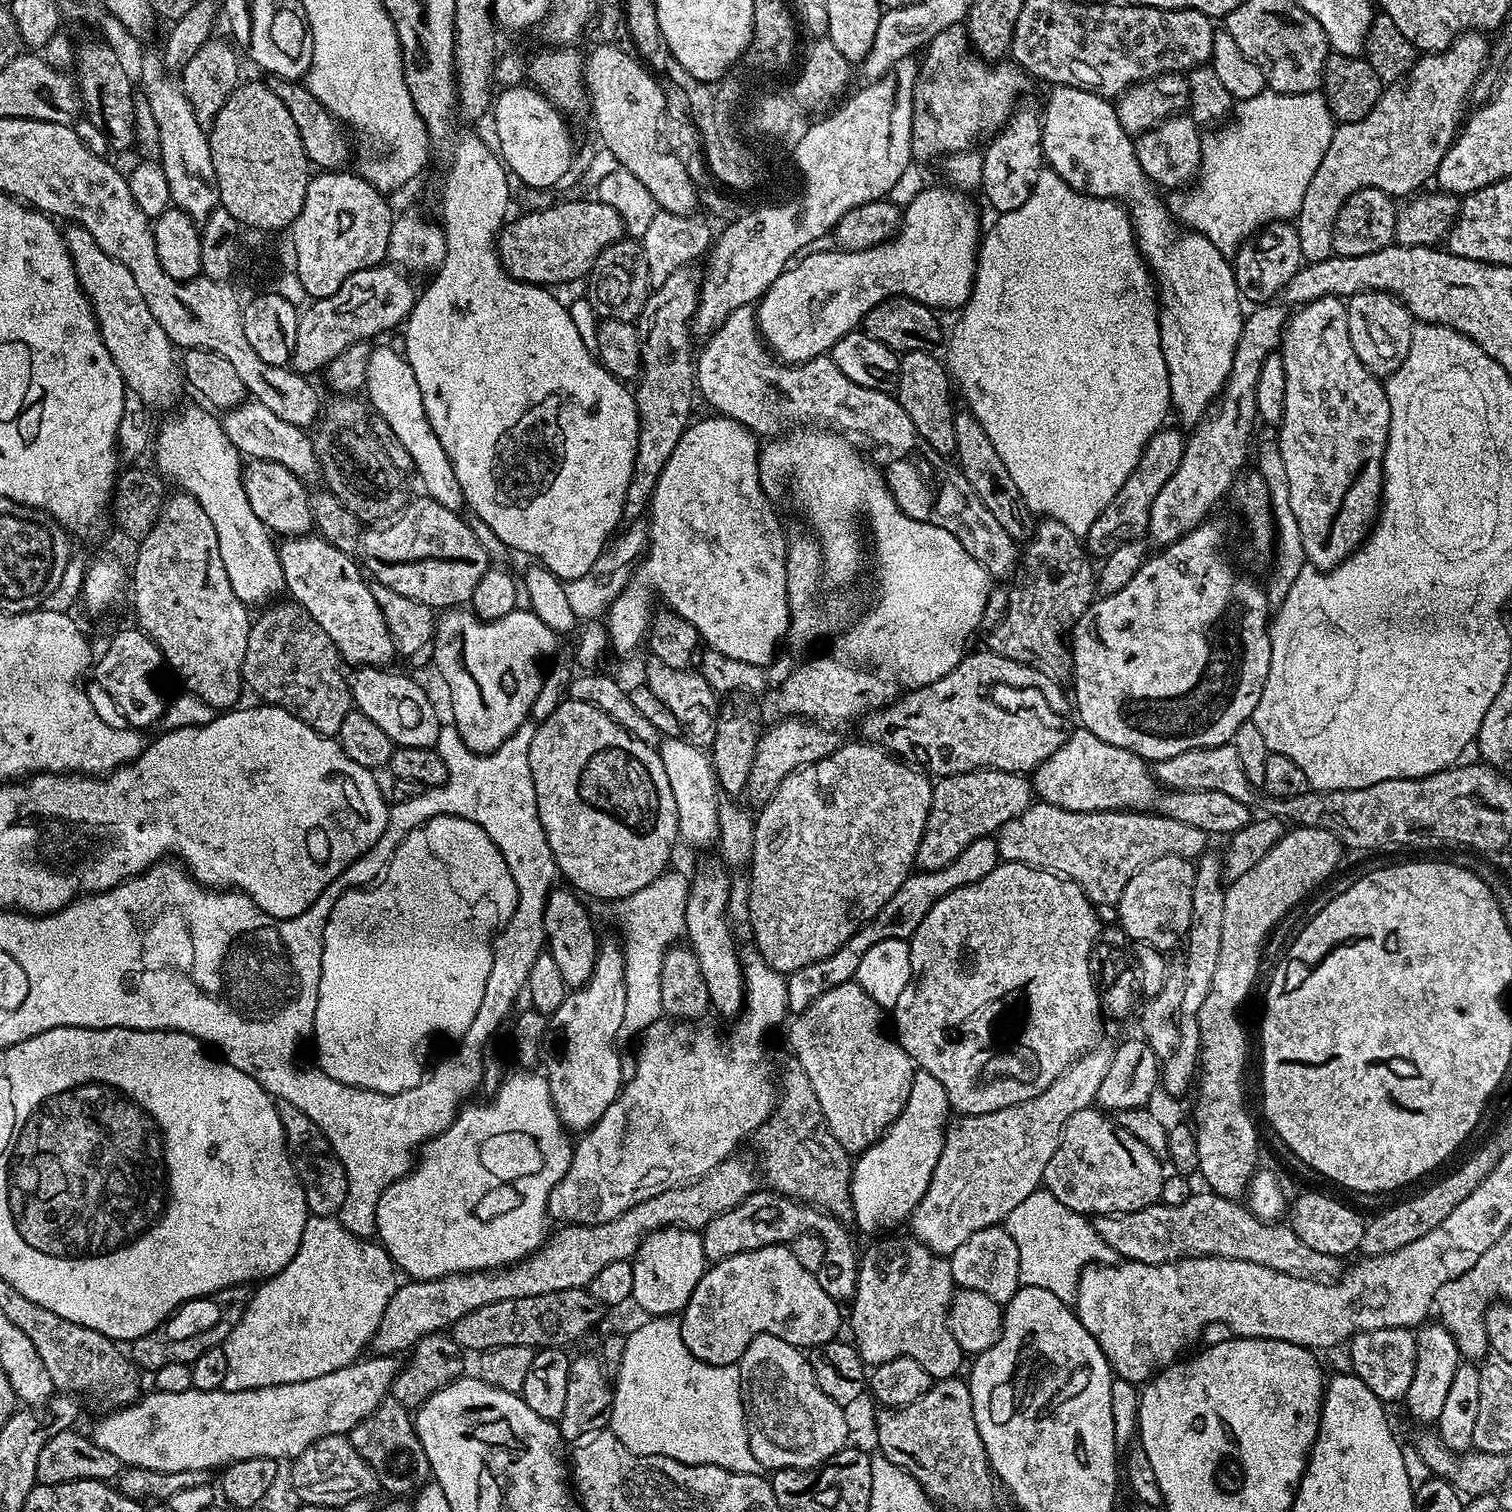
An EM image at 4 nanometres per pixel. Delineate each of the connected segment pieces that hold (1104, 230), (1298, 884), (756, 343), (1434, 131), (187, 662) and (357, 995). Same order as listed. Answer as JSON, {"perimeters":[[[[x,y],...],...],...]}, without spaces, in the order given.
{"perimeters":[[[[1045,170],[1038,174],[1034,190],[1018,210],[999,213],[995,217],[992,229],[983,233],[980,251],[976,262],[976,281],[972,284],[972,297],[959,313],[960,321],[953,326],[947,337],[948,356],[946,367],[955,387],[964,395],[967,411],[986,430],[998,458],[1002,458],[1010,478],[1014,478],[1022,498],[1028,503],[1033,514],[1044,518],[1054,518],[1066,526],[1076,536],[1087,537],[1094,518],[1110,506],[1110,498],[1122,490],[1122,482],[1130,478],[1130,470],[1138,466],[1138,458],[1150,442],[1150,438],[1160,428],[1165,427],[1164,420],[1170,416],[1172,399],[1170,398],[1170,378],[1166,370],[1166,358],[1160,345],[1160,306],[1154,279],[1140,253],[1137,237],[1133,232],[1132,218],[1124,204],[1115,199],[1101,196],[1085,196],[1076,192],[1059,174]]],[[[1299,826],[1293,827],[1291,830],[1285,831],[1284,835],[1280,837],[1280,841],[1276,843],[1275,846],[1270,849],[1270,851],[1268,851],[1268,853],[1266,854],[1266,858],[1262,858],[1262,862],[1257,862],[1256,865],[1250,866],[1250,870],[1246,870],[1246,874],[1242,874],[1242,878],[1238,878],[1237,880],[1231,881],[1231,883],[1227,885],[1227,888],[1224,894],[1224,897],[1226,898],[1226,911],[1222,913],[1222,947],[1220,947],[1218,950],[1218,962],[1214,966],[1214,982],[1210,986],[1210,994],[1206,994],[1206,998],[1204,999],[1203,1002],[1200,1003],[1200,1009],[1197,1012],[1197,1022],[1201,1030],[1200,1046],[1202,1049],[1202,1059],[1199,1061],[1199,1064],[1198,1064],[1198,1084],[1200,1080],[1200,1097],[1198,1097],[1196,1100],[1196,1120],[1194,1119],[1194,1126],[1195,1126],[1195,1133],[1196,1133],[1196,1141],[1198,1142],[1198,1162],[1200,1163],[1200,1166],[1198,1169],[1198,1176],[1201,1176],[1201,1178],[1204,1179],[1206,1183],[1208,1183],[1208,1184],[1205,1184],[1207,1191],[1217,1192],[1219,1196],[1221,1196],[1222,1198],[1226,1198],[1227,1200],[1239,1201],[1241,1197],[1243,1197],[1245,1193],[1247,1193],[1248,1185],[1250,1183],[1250,1178],[1255,1176],[1258,1171],[1258,1165],[1256,1165],[1256,1159],[1258,1159],[1260,1156],[1260,1142],[1262,1146],[1261,1138],[1259,1140],[1259,1138],[1256,1137],[1256,1124],[1254,1121],[1252,1121],[1252,1116],[1250,1113],[1248,1113],[1247,1106],[1244,1105],[1244,1067],[1246,1067],[1248,1064],[1248,1036],[1246,1033],[1244,1033],[1244,1028],[1242,1025],[1240,1025],[1239,1018],[1236,1017],[1236,1011],[1239,1010],[1240,1003],[1242,1003],[1243,1000],[1246,999],[1247,996],[1251,994],[1252,987],[1254,987],[1256,984],[1256,975],[1258,975],[1260,972],[1260,947],[1263,946],[1264,939],[1266,939],[1267,936],[1271,934],[1272,927],[1274,927],[1275,924],[1278,923],[1279,920],[1282,919],[1283,916],[1286,915],[1287,912],[1290,911],[1291,908],[1294,907],[1295,904],[1298,903],[1299,900],[1302,899],[1303,896],[1306,895],[1307,892],[1310,891],[1312,887],[1315,886],[1315,884],[1322,883],[1323,880],[1326,879],[1327,876],[1330,875],[1331,872],[1334,871],[1335,868],[1339,866],[1340,852],[1342,853],[1342,845],[1340,843],[1340,839],[1338,839],[1337,836],[1335,836],[1334,834],[1330,834],[1330,830],[1318,830],[1317,828],[1301,828]]],[[[750,304],[730,313],[705,344],[696,357],[696,386],[713,413],[745,424],[760,438],[779,437],[797,426],[811,425],[811,420],[840,434],[857,432],[880,447],[878,464],[902,514],[929,520],[938,487],[934,464],[928,461],[929,449],[895,395],[850,382],[828,354],[818,361],[820,376],[804,376],[803,367],[777,362],[760,335],[756,308]]],[[[1463,32],[1446,50],[1421,55],[1405,76],[1385,87],[1380,101],[1374,106],[1374,110],[1370,110],[1370,114],[1366,114],[1366,118],[1337,127],[1330,138],[1330,150],[1326,150],[1326,158],[1318,162],[1318,170],[1314,170],[1310,186],[1306,186],[1300,213],[1294,217],[1300,254],[1307,263],[1322,262],[1334,254],[1334,218],[1338,218],[1338,210],[1342,210],[1350,194],[1363,188],[1377,188],[1391,193],[1392,184],[1400,184],[1401,194],[1408,198],[1419,193],[1425,187],[1423,184],[1435,177],[1446,150],[1458,135],[1462,124],[1460,111],[1463,110],[1464,103],[1469,103],[1472,87],[1485,71],[1488,39],[1487,35],[1479,32]]],[[[179,490],[173,491],[165,499],[164,508],[161,510],[160,517],[154,522],[153,529],[150,534],[139,541],[136,552],[136,561],[133,562],[132,568],[130,564],[130,604],[136,607],[136,620],[141,632],[144,632],[155,642],[160,648],[160,654],[165,665],[172,667],[172,672],[181,680],[183,691],[193,692],[198,698],[202,698],[202,702],[206,702],[214,710],[232,710],[241,703],[240,691],[245,691],[244,683],[244,659],[246,658],[246,646],[248,645],[248,629],[250,627],[249,609],[238,598],[238,594],[234,594],[234,590],[230,586],[230,578],[226,578],[226,566],[222,566],[222,554],[218,554],[218,534],[214,534],[214,525],[210,522],[206,510],[202,510],[202,506],[198,506],[198,502],[190,494]]],[[[435,816],[425,824],[420,824],[414,830],[405,834],[404,841],[395,845],[392,857],[388,859],[386,867],[378,882],[362,888],[349,888],[334,902],[334,910],[330,910],[324,941],[322,942],[322,962],[320,963],[320,981],[318,982],[318,1006],[314,1010],[312,1036],[316,1038],[314,1054],[332,1056],[332,1058],[350,1058],[350,1056],[378,1056],[378,1080],[372,1080],[372,1062],[321,1062],[318,1067],[330,1078],[342,1082],[351,1088],[365,1088],[378,1094],[393,1096],[399,1092],[410,1090],[418,1086],[426,1075],[420,1063],[428,1052],[428,1043],[435,1036],[463,1037],[464,1032],[474,1022],[474,1014],[478,1014],[478,1006],[482,1006],[482,994],[486,994],[486,982],[490,978],[490,966],[494,959],[492,939],[496,936],[499,924],[507,925],[511,921],[516,909],[518,890],[512,877],[510,866],[506,858],[498,850],[498,846],[486,834],[482,826],[470,822],[461,816]]]]}

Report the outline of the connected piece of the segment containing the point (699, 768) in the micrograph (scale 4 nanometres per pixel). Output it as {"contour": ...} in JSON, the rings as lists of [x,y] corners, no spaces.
{"contour":[[[676,736],[663,737],[656,749],[674,793],[674,802],[678,809],[679,837],[696,846],[710,843],[713,845],[719,839],[717,804],[720,787],[709,755],[683,737]]]}

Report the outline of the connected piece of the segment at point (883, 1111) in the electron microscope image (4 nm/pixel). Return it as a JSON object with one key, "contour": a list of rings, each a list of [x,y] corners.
{"contour":[[[855,982],[834,986],[822,998],[813,1002],[806,1011],[799,1013],[788,1032],[788,1044],[796,1051],[795,1063],[806,1072],[814,1091],[818,1094],[822,1114],[829,1124],[831,1134],[851,1154],[859,1154],[875,1143],[902,1114],[910,1098],[914,1065],[904,1047],[891,1035],[884,1036],[885,1013]]]}

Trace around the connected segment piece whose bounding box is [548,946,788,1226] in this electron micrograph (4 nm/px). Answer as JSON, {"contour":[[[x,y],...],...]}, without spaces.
{"contour":[[[748,946],[748,949],[745,950],[744,948],[739,955],[746,985],[743,1011],[729,1023],[732,1025],[729,1026],[728,1032],[719,1032],[714,1025],[704,1024],[705,1022],[673,1022],[671,1019],[661,1018],[642,1033],[642,1040],[645,1040],[645,1044],[641,1046],[640,1050],[638,1049],[637,1074],[621,1087],[620,1095],[606,1110],[606,1114],[602,1114],[602,1118],[598,1118],[596,1125],[588,1129],[575,1141],[572,1162],[558,1186],[554,1186],[554,1190],[548,1199],[548,1215],[553,1221],[561,1220],[559,1223],[564,1226],[601,1224],[610,1218],[618,1218],[618,1214],[630,1210],[630,1206],[638,1206],[638,1202],[646,1202],[646,1198],[654,1198],[654,1194],[662,1194],[671,1188],[679,1188],[692,1183],[694,1180],[701,1180],[708,1175],[710,1170],[714,1170],[714,1166],[718,1166],[724,1160],[729,1159],[735,1153],[732,1151],[744,1139],[747,1141],[753,1133],[756,1133],[759,1127],[766,1122],[768,1116],[771,1115],[777,1104],[778,1084],[776,1080],[772,1081],[771,1074],[764,1069],[764,1063],[768,1060],[768,1052],[764,1049],[764,1031],[780,1015],[785,1015],[788,1012],[788,1003],[786,1002],[788,986],[785,977],[781,973],[775,972],[766,962],[766,958],[756,951],[755,947]]]}

